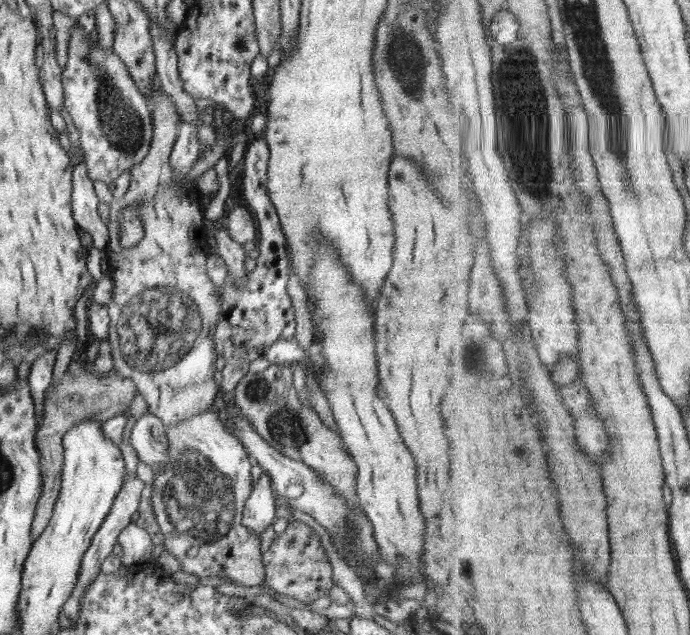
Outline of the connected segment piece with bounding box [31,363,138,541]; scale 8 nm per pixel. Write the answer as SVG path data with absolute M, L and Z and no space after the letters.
M85 363L84 370L78 376L72 376L70 372L66 371L64 376L62 376L62 380L59 380L55 387L49 386L45 393L43 419L35 434L35 447L40 455L43 489L41 490L41 497L39 498L31 526L33 541L47 527L61 489L64 434L73 426L83 422L83 420L91 418L91 420L103 423L105 420L124 414L124 412L130 410L129 404L137 395L138 390L134 381L120 377L115 373L94 376L94 374L88 372L87 363Z

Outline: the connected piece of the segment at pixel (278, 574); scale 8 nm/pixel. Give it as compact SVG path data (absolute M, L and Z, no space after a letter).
M290 521L286 529L274 537L269 550L261 557L266 571L266 584L272 586L276 593L290 596L291 599L312 603L327 596L336 586L332 579L332 567L325 548L320 543L320 537L302 521Z

